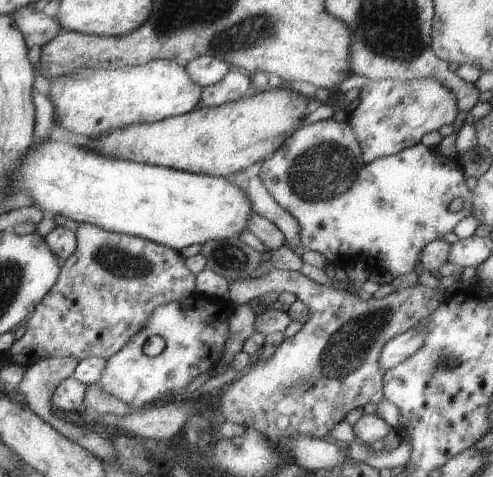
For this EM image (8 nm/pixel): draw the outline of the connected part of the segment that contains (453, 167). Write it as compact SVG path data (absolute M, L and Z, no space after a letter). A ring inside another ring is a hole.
M330 117L312 124L305 124L295 130L289 138L283 140L283 144L279 146L279 150L276 150L271 158L264 160L257 172L265 188L272 194L272 197L283 207L283 210L287 210L287 212L299 222L301 245L303 247L305 246L307 250L317 250L317 252L326 257L328 264L334 265L335 267L342 267L343 269L347 268L347 266L351 266L351 264L357 264L357 262L365 262L365 266L369 266L371 271L381 271L383 274L388 272L393 278L409 274L409 272L415 270L415 266L419 264L421 250L423 250L429 242L440 240L445 234L453 232L453 229L459 224L460 220L472 214L473 192L467 188L466 176L463 174L461 165L456 159L445 158L441 153L438 153L433 148L425 146L422 142L403 149L397 154L378 158L375 162L367 163L363 160L363 157L361 144L359 144L359 140L357 140L357 136L355 136L351 125L348 122L337 122L333 117ZM455 198L461 198L461 200L463 200L463 208L461 208L459 212L450 212L449 204L451 204Z

